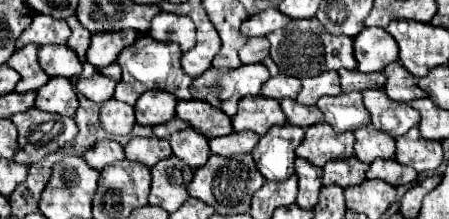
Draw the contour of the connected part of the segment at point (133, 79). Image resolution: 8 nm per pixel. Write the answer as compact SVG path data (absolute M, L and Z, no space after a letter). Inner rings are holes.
M150 36L136 40L132 46L124 48L116 60L122 68L122 80L116 86L114 98L126 104L136 104L140 94L144 94L146 90L166 90L174 94L178 100L190 100L192 78L182 70L180 56L182 52L178 44L162 44Z

